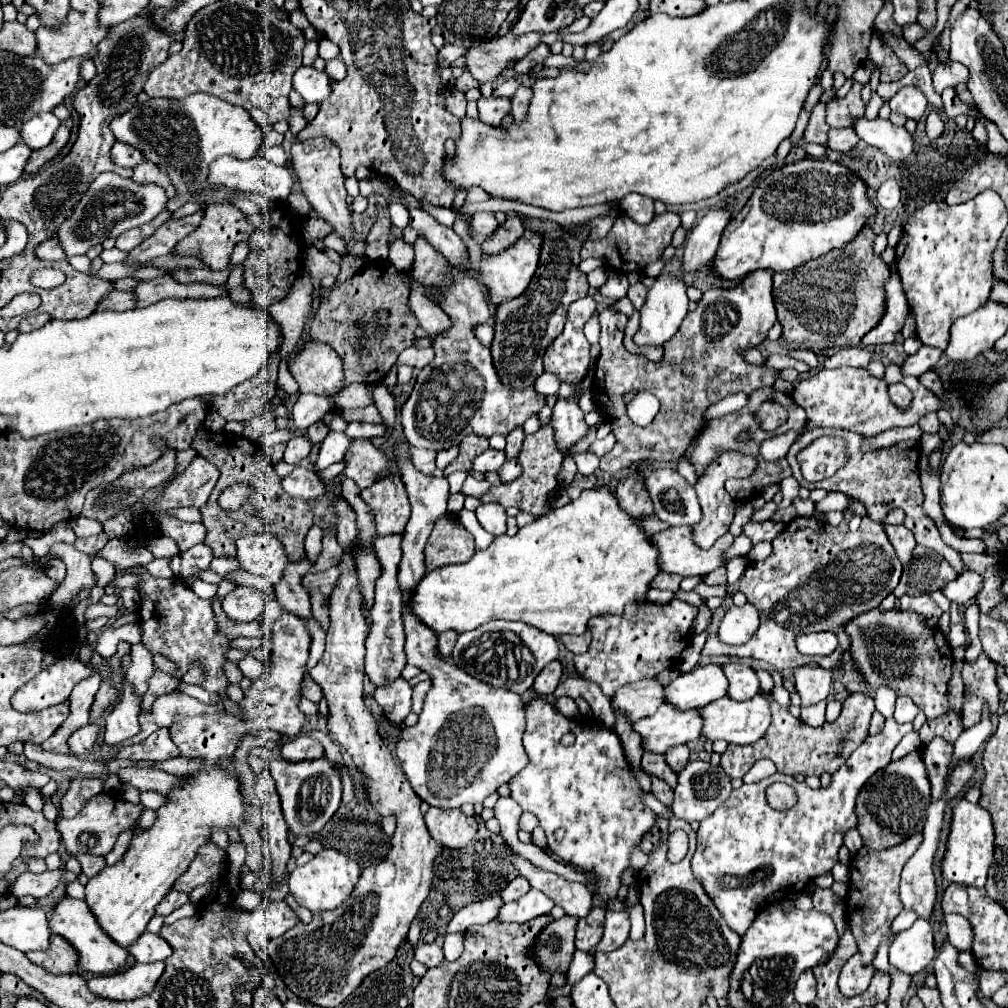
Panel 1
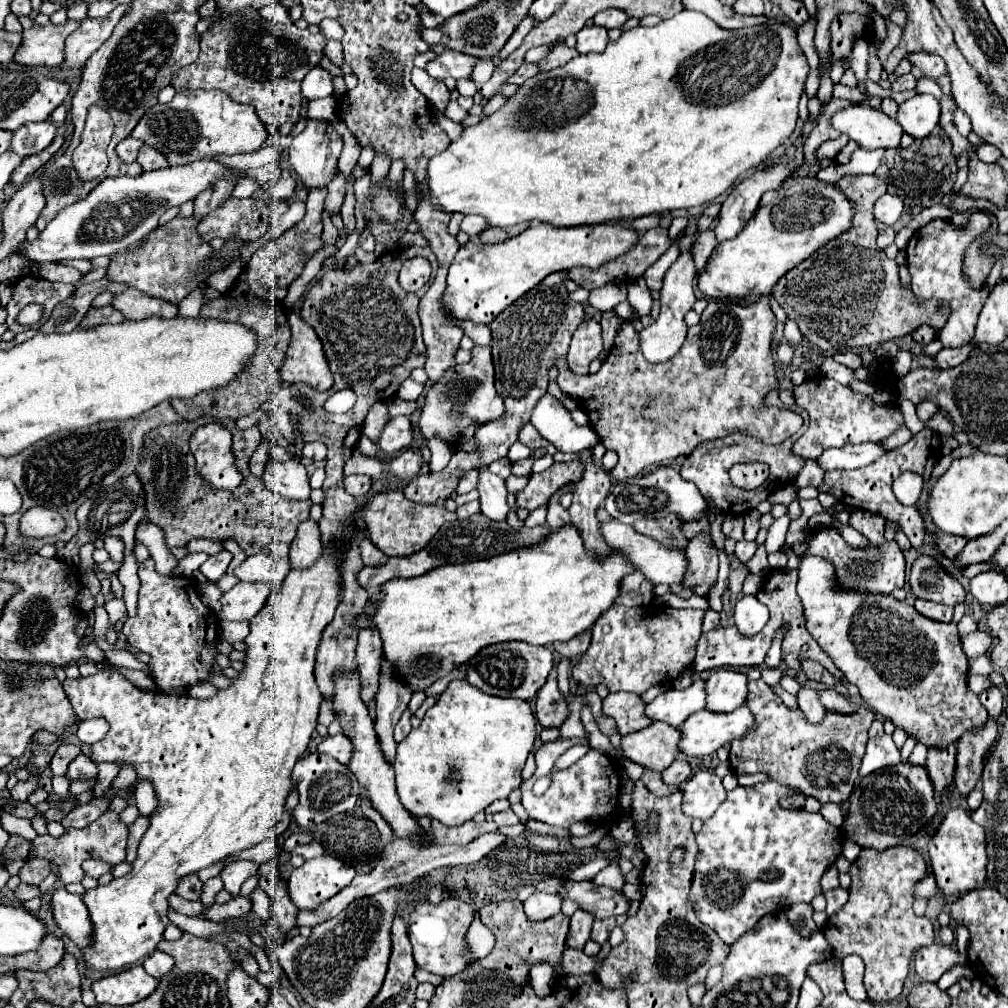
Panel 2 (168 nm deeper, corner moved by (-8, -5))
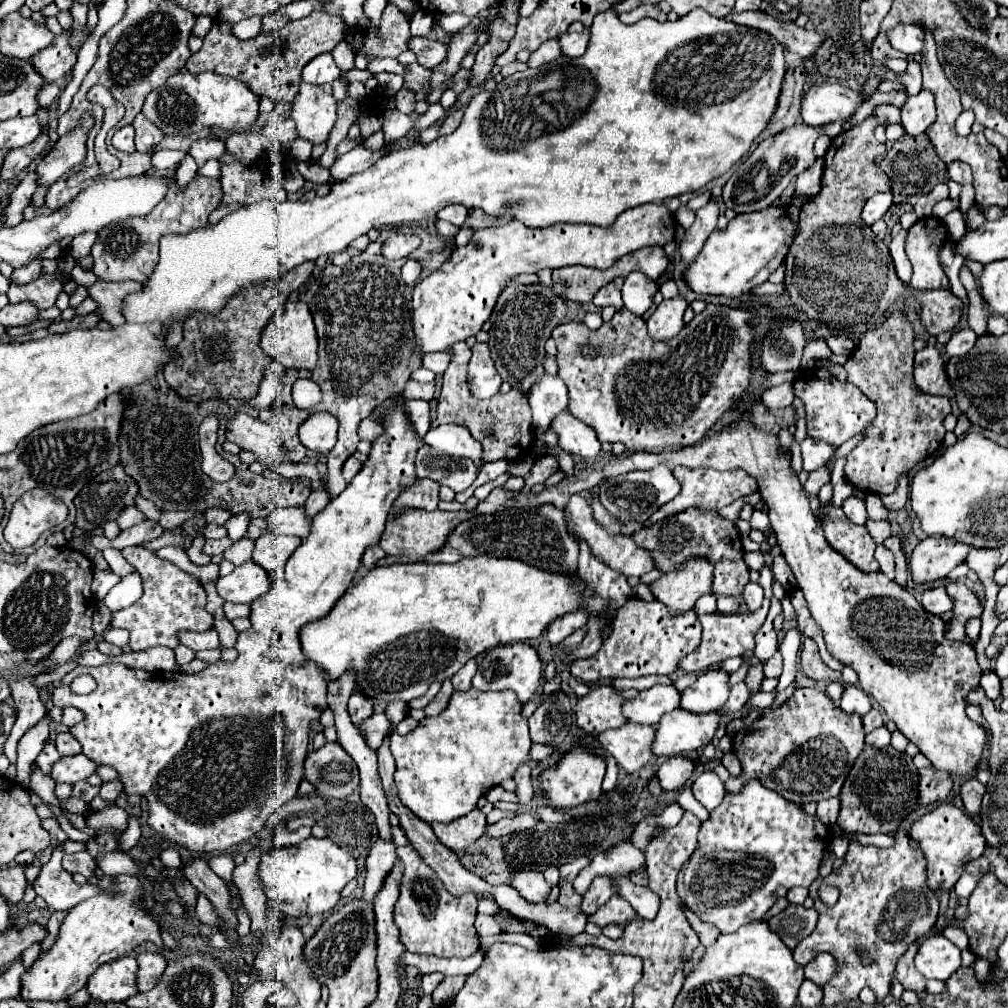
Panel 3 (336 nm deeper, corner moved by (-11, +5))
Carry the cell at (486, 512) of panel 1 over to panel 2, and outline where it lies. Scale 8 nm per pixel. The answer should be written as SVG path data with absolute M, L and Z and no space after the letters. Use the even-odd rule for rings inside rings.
M476 467L480 471L480 503L482 503L482 513L490 521L506 521L506 515L510 511L506 503L506 485L504 479L496 477L494 473L488 471L488 467Z

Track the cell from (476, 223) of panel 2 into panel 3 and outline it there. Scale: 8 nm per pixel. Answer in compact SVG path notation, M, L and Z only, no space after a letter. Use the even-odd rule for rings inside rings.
M449 205L449 207L445 207L443 211L437 213L437 219L449 221L449 223L461 227L465 223L465 219L467 219L467 209L461 207L461 205Z

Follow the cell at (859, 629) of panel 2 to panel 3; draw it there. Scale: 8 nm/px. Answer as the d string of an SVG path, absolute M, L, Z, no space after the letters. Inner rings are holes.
M739 419L693 447L671 449L657 455L631 451L595 461L577 475L543 489L539 495L515 493L515 501L509 507L525 509L549 503L563 509L569 495L589 491L601 479L629 471L647 471L657 465L669 469L677 465L689 469L713 467L717 471L743 469L755 477L761 499L769 509L767 515L775 539L787 565L795 573L813 619L823 629L829 653L857 671L859 687L875 699L887 719L921 749L937 771L947 771L963 781L971 777L987 741L985 729L965 715L963 701L963 697L979 685L981 677L975 649L967 643L947 641L943 633L947 623L927 613L907 589L899 587L883 573L859 573L859 569L853 569L847 559L839 557L839 553L827 545L819 519L809 507L809 497L791 467L791 455L777 435L755 427L749 419Z

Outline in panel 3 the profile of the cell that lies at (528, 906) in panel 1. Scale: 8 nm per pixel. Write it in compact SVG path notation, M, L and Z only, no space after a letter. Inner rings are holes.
M525 869L511 873L509 885L519 891L519 895L531 903L543 903L551 891L551 885L545 881L541 869Z

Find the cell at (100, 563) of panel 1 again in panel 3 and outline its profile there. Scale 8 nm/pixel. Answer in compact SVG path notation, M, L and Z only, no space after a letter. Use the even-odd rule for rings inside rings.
M127 505L117 517L117 523L121 529L129 529L133 525L139 525L141 521L145 521L145 515L135 505Z

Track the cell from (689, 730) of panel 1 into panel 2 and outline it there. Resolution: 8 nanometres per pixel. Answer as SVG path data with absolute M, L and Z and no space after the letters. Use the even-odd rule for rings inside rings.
M654 721L646 729L640 729L636 733L630 733L622 739L622 749L628 759L634 763L662 771L666 769L676 757L680 757L680 743L682 733L664 723L664 721Z

